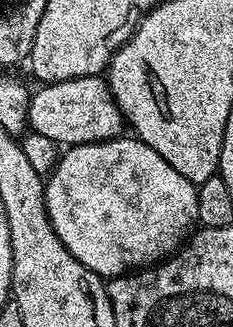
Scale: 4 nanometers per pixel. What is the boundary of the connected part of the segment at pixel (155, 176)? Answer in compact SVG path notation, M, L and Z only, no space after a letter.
M122 135L112 141L68 146L45 181L45 210L63 247L83 267L95 271L102 279L112 279L126 271L152 267L181 248L198 224L197 186L183 179L150 145L138 141L136 136Z

